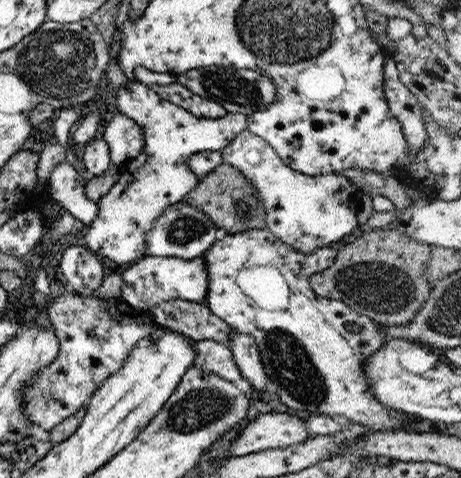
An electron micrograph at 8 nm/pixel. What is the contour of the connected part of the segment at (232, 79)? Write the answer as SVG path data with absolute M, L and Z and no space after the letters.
M208 65L194 68L178 74L178 83L183 84L198 96L217 102L227 112L249 115L253 112L264 111L276 100L276 85L274 81L254 69L239 69L226 65Z

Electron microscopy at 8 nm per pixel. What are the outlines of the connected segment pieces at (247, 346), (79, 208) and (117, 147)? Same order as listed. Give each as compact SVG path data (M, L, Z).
M232 329L226 344L232 351L235 365L240 369L244 380L251 384L251 389L264 390L267 377L255 340L249 334L241 334Z
M58 163L51 172L49 180L49 198L60 202L74 218L87 227L98 218L98 204L85 195L85 181L69 163Z
M120 112L104 124L102 139L108 143L111 163L119 167L134 160L145 143L138 124Z

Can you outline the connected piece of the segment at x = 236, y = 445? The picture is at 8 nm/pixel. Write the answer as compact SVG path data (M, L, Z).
M264 413L250 421L229 449L232 457L246 456L271 448L286 448L311 437L307 424L289 413Z

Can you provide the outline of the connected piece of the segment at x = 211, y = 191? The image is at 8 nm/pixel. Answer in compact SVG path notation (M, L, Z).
M226 162L219 164L204 178L200 178L194 191L190 191L190 195L182 198L182 202L202 210L218 229L226 229L229 234L266 228L266 222L264 222L266 212L262 204L258 202L256 192L252 190L252 184L242 176L238 169Z

